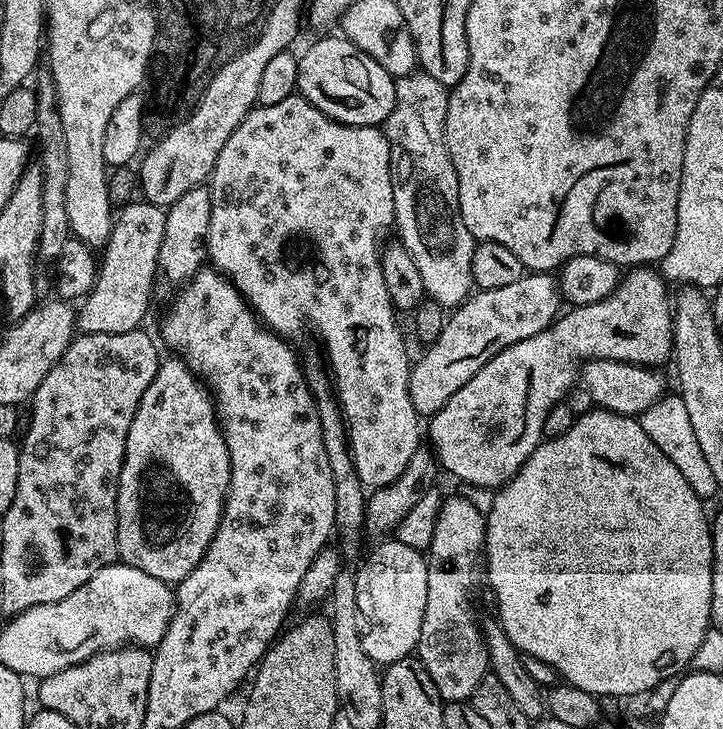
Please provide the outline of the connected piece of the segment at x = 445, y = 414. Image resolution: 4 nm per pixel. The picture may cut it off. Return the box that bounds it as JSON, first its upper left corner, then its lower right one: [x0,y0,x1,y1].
[426,266,674,490]

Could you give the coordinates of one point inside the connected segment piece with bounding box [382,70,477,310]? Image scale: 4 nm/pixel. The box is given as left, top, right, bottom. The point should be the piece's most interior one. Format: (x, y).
(431, 229)

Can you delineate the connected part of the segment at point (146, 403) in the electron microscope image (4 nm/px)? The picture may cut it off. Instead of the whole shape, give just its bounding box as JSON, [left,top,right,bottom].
[116,359,230,586]

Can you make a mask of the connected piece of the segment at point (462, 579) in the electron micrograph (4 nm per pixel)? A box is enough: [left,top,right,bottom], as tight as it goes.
[415,496,489,702]

